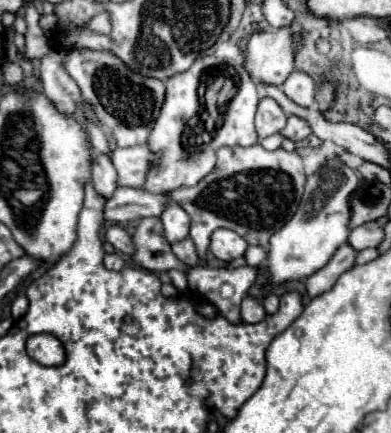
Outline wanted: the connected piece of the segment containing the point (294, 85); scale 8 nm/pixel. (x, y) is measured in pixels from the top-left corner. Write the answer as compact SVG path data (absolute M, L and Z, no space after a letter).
M294 70L286 82L282 84L284 94L298 106L314 106L314 90L316 90L316 82L300 70Z

